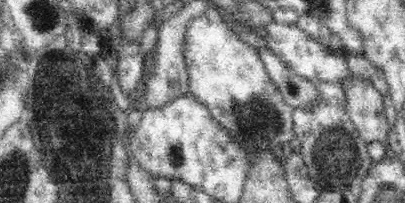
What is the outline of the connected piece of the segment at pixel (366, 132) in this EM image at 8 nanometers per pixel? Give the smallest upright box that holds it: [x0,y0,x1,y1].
[345,78,389,143]

